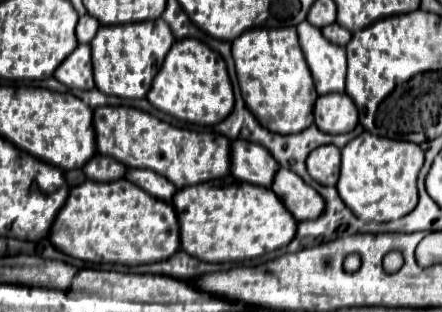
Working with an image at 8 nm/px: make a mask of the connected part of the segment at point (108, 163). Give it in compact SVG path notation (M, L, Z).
M94 155L94 159L90 159L90 163L82 167L82 171L92 181L116 181L124 177L126 165L106 155Z

